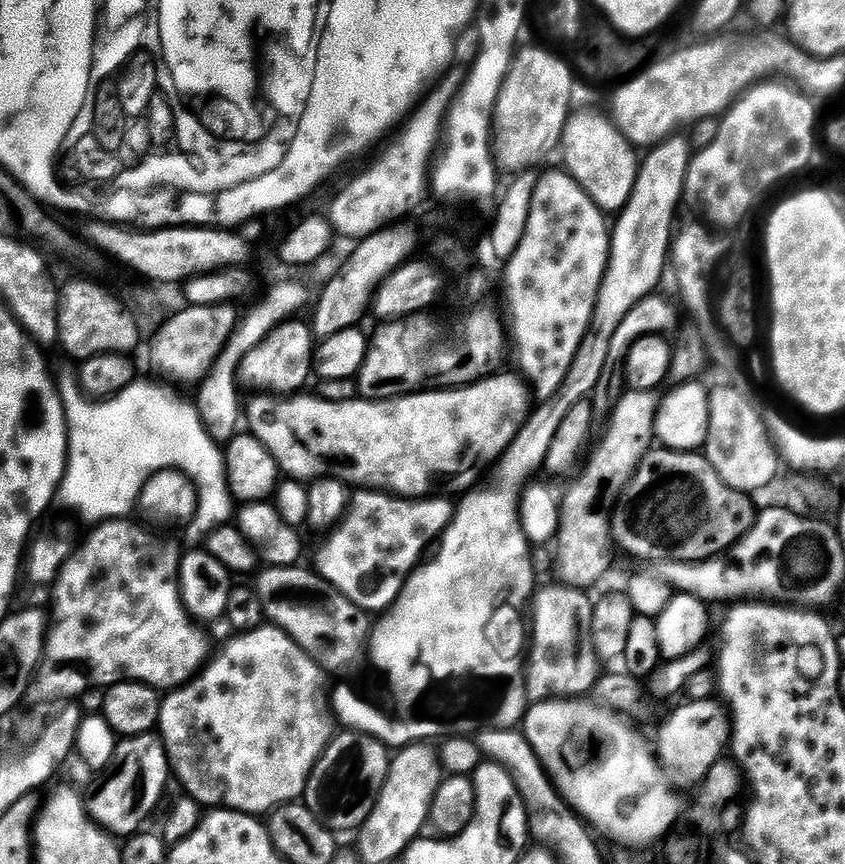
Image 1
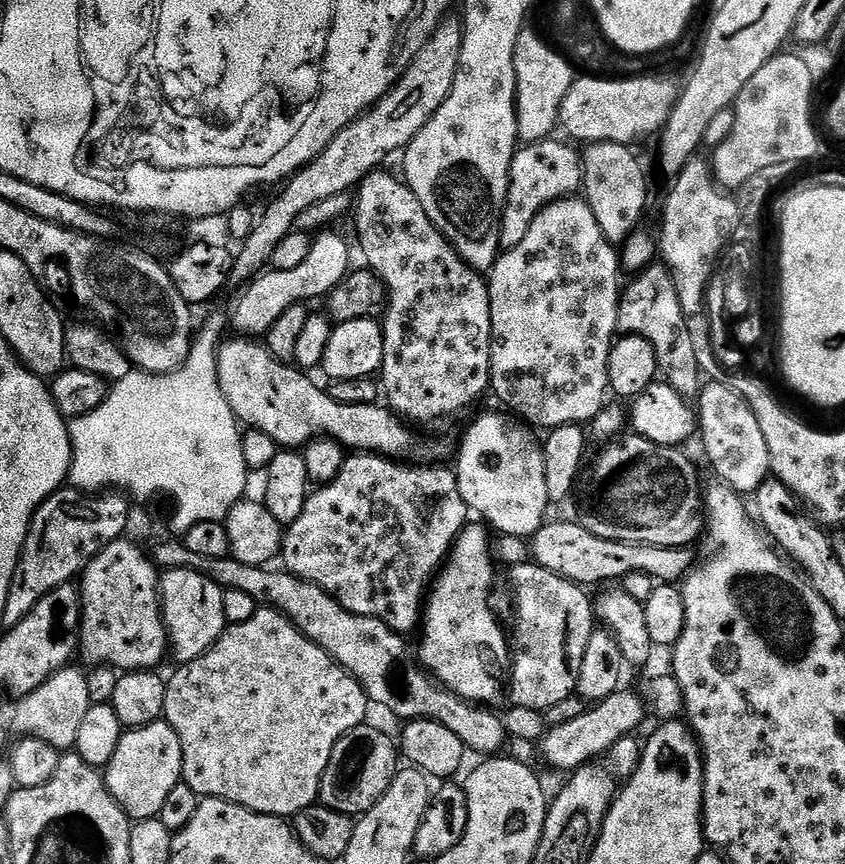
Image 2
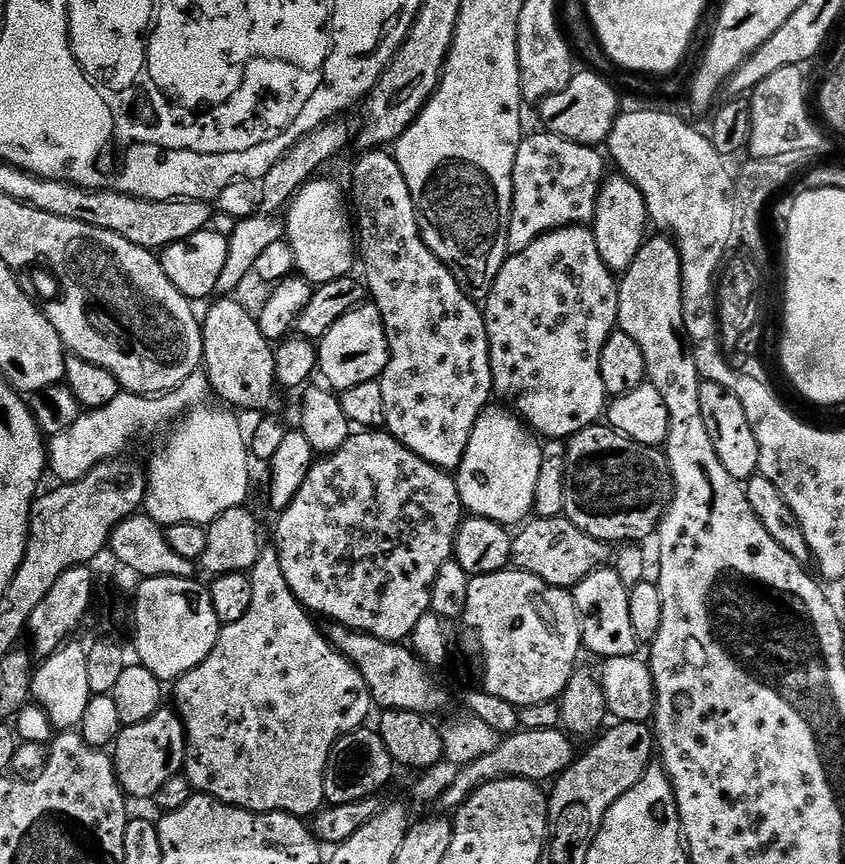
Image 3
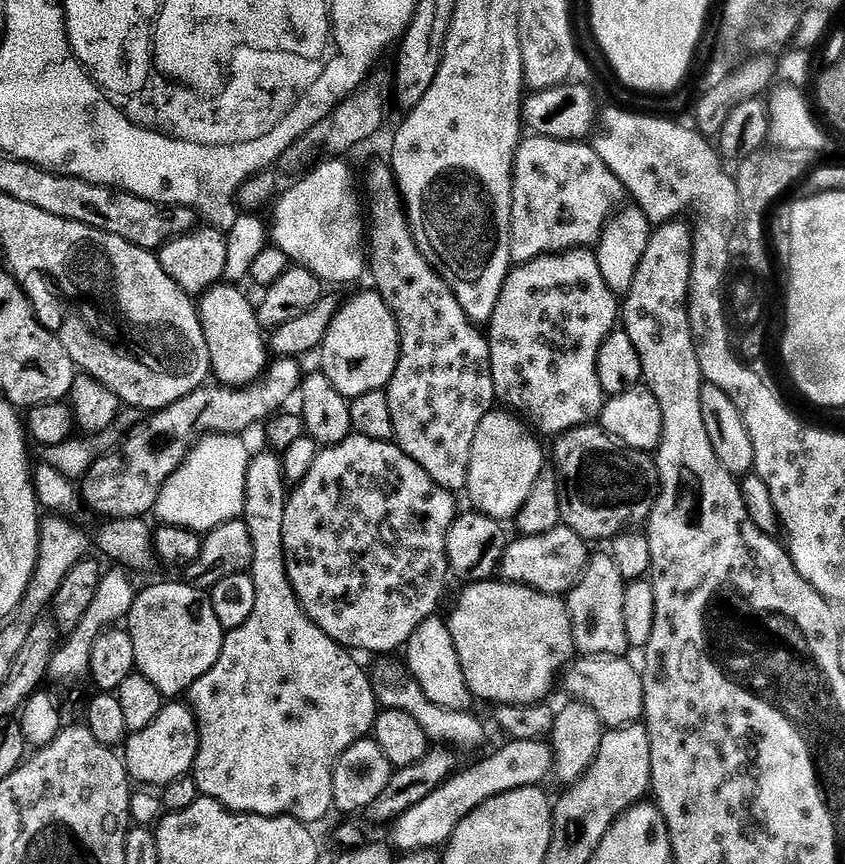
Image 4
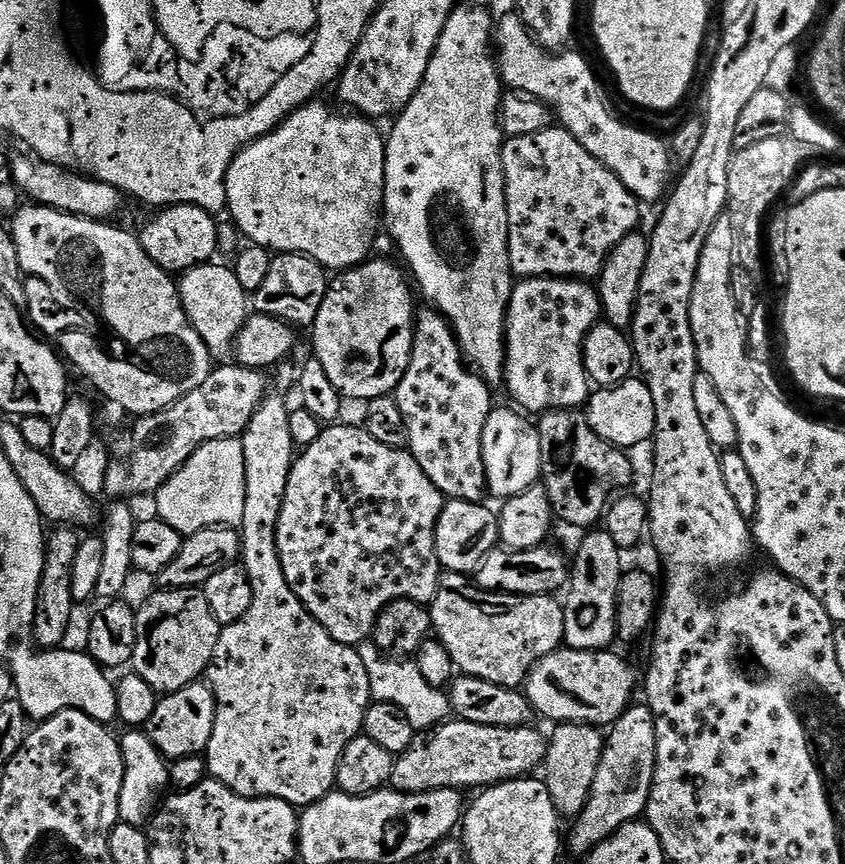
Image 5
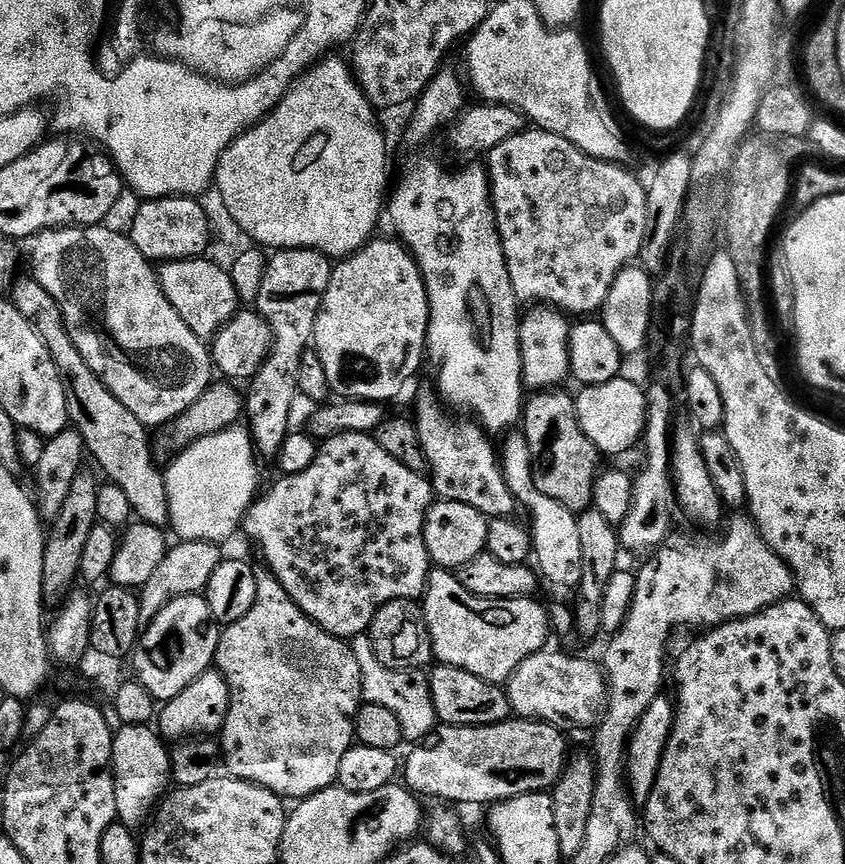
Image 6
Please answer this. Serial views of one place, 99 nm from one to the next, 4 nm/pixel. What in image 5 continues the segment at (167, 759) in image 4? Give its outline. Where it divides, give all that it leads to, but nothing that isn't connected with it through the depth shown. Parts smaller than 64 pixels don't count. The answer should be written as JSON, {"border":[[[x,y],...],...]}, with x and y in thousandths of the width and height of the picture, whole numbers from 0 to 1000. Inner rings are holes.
{"border":[[[245,791],[222,792],[215,799],[198,802],[186,809],[182,826],[178,826],[173,848],[191,874],[200,881],[213,880],[217,875],[240,872],[249,859],[256,830],[256,809]]]}

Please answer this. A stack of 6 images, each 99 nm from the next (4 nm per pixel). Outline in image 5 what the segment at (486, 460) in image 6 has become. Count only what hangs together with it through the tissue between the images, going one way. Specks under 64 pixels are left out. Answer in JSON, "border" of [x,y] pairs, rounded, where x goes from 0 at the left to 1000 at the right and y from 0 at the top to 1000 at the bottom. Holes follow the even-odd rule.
{"border":[[[505,355],[491,358],[492,385],[488,397],[485,424],[466,455],[471,475],[476,475],[476,484],[480,484],[482,522],[488,524],[495,539],[499,539],[504,553],[509,553],[509,558],[514,558],[514,563],[518,563],[521,571],[531,580],[550,579],[566,583],[574,578],[572,574],[579,568],[572,535],[572,499],[575,486],[585,473],[583,450],[567,431],[551,420],[551,413],[530,367],[515,355]]]}

